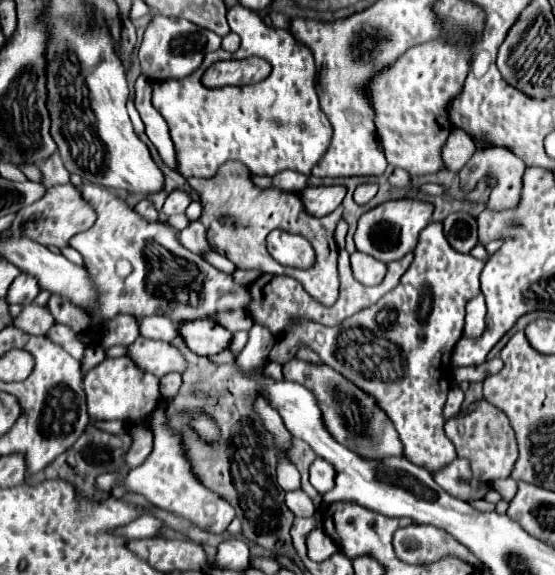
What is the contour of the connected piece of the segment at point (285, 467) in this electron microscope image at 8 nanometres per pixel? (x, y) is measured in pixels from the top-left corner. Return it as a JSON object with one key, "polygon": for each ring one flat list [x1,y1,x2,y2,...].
{"polygon":[[283,458,277,466,277,482,283,490,299,490,301,488,299,472,287,458]]}

